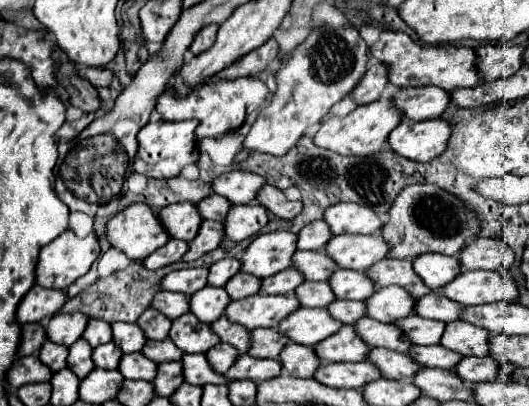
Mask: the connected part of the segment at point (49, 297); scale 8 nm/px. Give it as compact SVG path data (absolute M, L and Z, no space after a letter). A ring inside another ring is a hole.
M33 285L31 291L23 297L23 301L17 307L17 321L21 325L39 323L45 317L53 317L63 307L65 301L67 301L67 295L63 291Z

